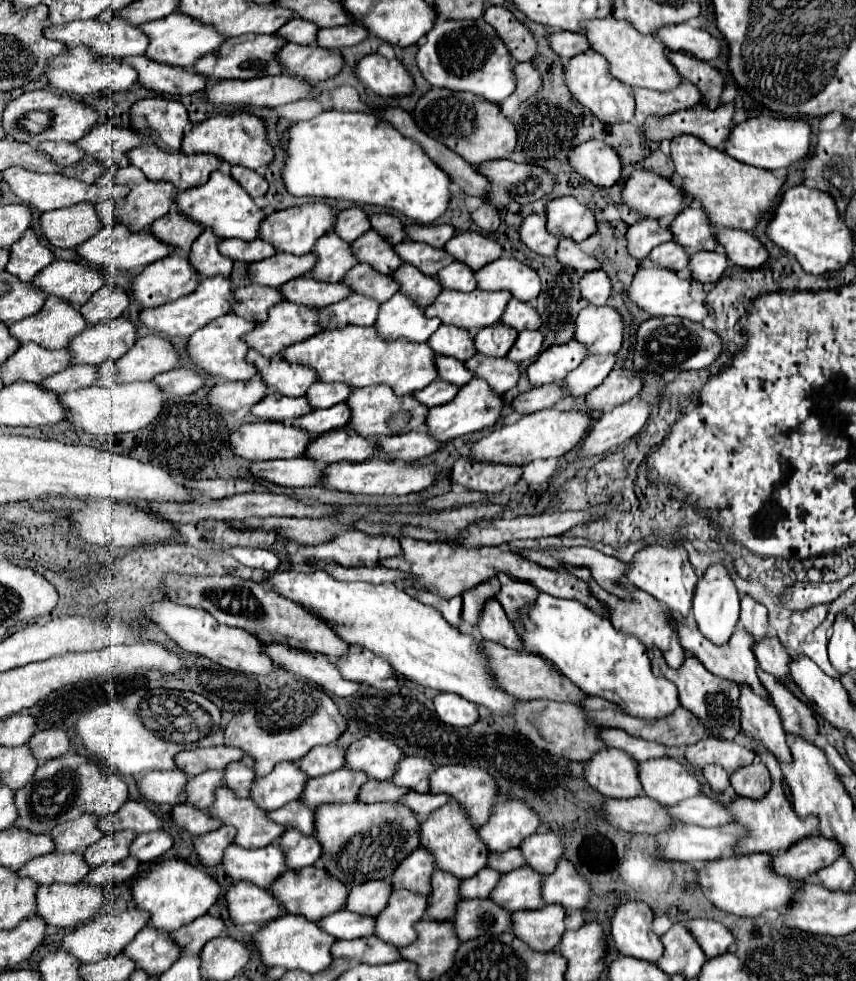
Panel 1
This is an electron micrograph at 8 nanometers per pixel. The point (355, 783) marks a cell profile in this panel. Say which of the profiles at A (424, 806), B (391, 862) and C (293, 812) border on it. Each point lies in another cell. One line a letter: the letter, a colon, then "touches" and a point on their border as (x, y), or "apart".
A: apart
B: touches (335, 803)
C: touches (304, 804)

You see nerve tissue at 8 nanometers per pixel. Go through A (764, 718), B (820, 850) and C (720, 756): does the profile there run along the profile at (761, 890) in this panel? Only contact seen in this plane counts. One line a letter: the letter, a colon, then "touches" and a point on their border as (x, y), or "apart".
A: apart
B: touches (778, 872)
C: apart

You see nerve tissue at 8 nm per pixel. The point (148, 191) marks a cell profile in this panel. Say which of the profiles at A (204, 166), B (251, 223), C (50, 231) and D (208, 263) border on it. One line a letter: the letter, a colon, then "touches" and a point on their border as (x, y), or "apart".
A: touches (151, 179)
B: touches (173, 199)
C: touches (98, 216)
D: apart

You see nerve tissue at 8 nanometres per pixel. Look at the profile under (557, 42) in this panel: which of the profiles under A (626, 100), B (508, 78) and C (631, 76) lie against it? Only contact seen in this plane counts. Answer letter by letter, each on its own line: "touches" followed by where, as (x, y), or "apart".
A: touches (576, 54)
B: apart
C: touches (586, 39)

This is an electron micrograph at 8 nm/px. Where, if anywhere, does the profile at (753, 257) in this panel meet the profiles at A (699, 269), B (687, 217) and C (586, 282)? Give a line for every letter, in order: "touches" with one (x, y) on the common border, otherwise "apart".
A: touches (725, 255)
B: touches (716, 239)
C: apart

